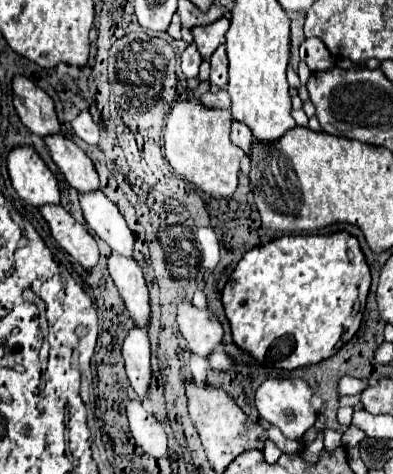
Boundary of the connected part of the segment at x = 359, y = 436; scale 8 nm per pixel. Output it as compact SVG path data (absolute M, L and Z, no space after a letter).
M351 424L342 435L341 443L343 447L351 449L359 446L364 438L366 438L366 434Z

